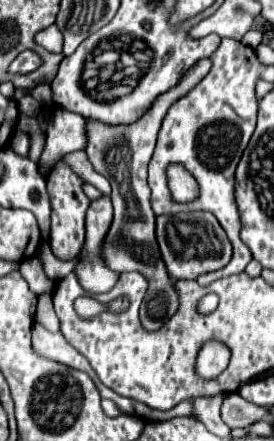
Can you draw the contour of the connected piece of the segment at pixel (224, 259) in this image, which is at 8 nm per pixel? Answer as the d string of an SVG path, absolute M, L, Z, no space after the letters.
M193 210L175 216L157 216L157 242L165 266L175 280L197 280L201 274L225 268L231 260L231 242L209 212Z

